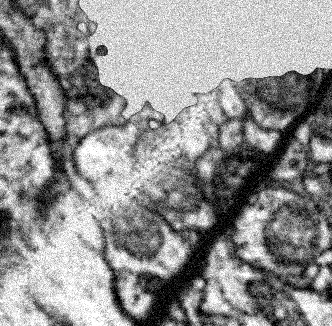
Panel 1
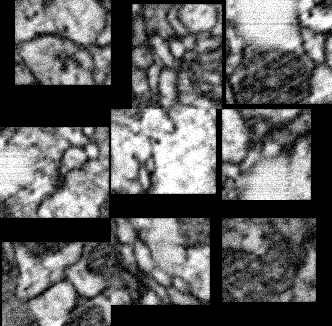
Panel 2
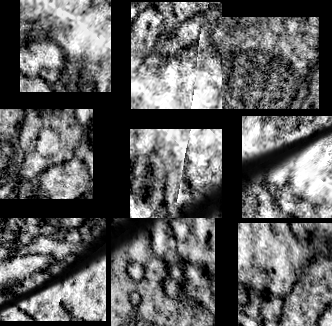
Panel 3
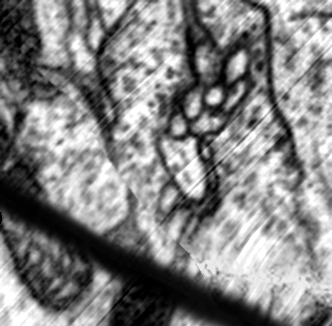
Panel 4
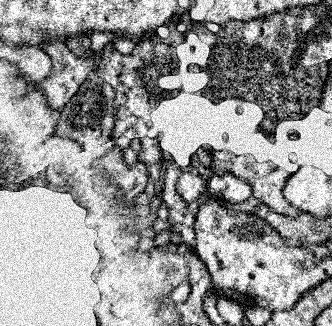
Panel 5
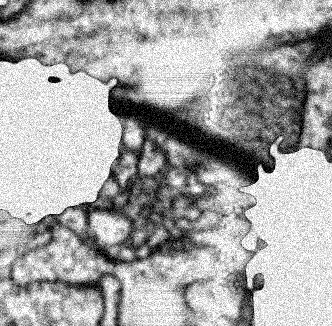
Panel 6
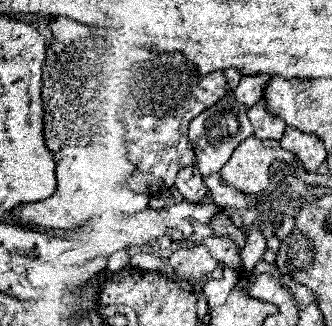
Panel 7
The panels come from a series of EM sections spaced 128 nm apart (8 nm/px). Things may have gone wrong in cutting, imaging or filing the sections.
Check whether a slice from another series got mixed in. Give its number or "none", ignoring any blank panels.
4

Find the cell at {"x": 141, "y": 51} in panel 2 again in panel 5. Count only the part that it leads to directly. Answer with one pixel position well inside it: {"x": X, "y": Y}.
{"x": 152, "y": 153}

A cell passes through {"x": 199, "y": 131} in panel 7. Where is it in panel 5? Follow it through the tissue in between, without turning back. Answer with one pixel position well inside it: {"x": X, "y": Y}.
{"x": 89, "y": 119}

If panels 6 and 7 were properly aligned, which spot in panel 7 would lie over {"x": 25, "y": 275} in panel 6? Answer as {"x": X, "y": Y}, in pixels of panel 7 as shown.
{"x": 294, "y": 301}

